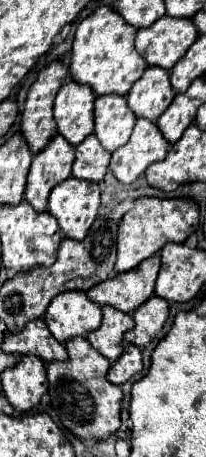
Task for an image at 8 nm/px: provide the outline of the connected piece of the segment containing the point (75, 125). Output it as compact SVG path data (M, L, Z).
M70 81L60 87L54 103L54 119L58 133L68 143L80 145L94 131L94 99L96 95L86 85Z

